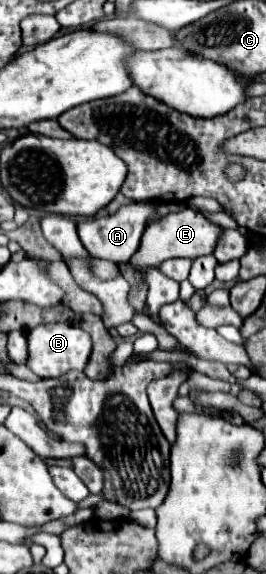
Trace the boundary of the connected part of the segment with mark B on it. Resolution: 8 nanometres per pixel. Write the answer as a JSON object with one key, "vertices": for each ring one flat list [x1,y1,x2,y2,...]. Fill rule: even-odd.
{"vertices":[[42,323,40,327,34,327,32,331,26,333,26,341,28,341,26,367,42,379,66,375,68,371,84,371,92,353,90,335,84,329,74,327,70,323]]}

